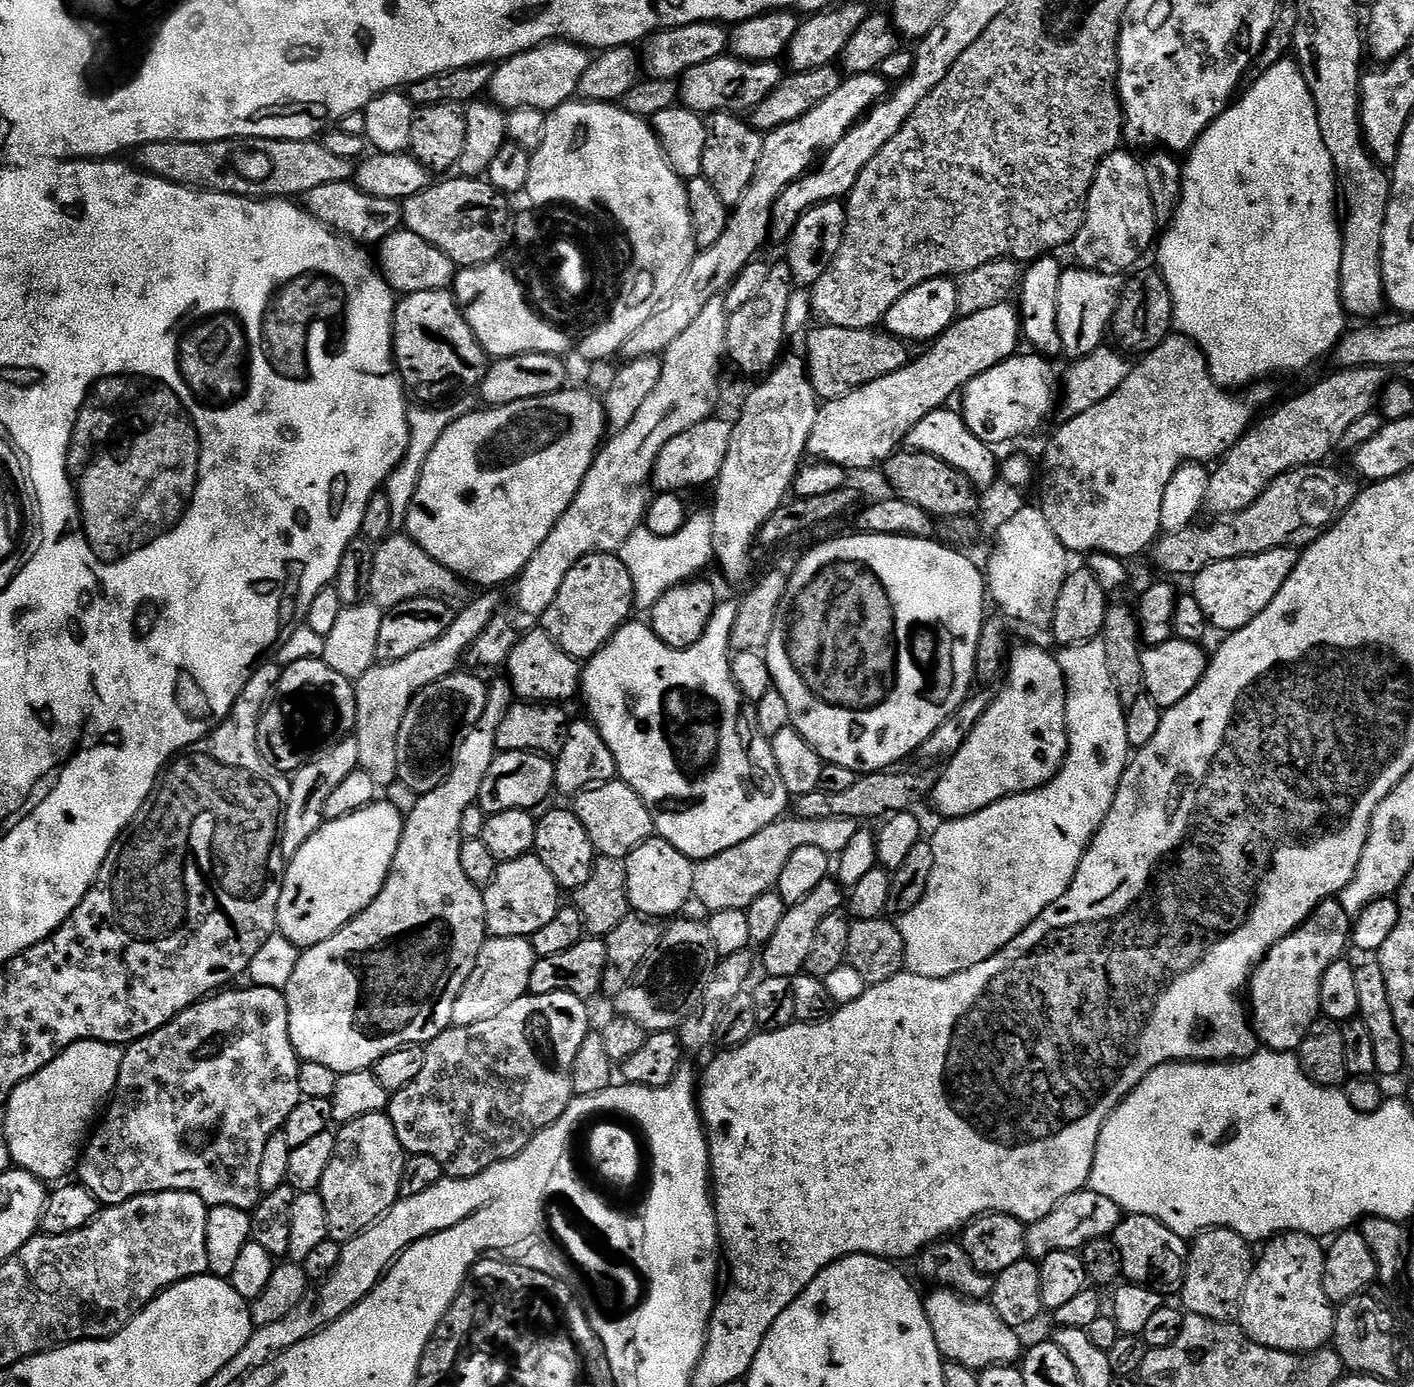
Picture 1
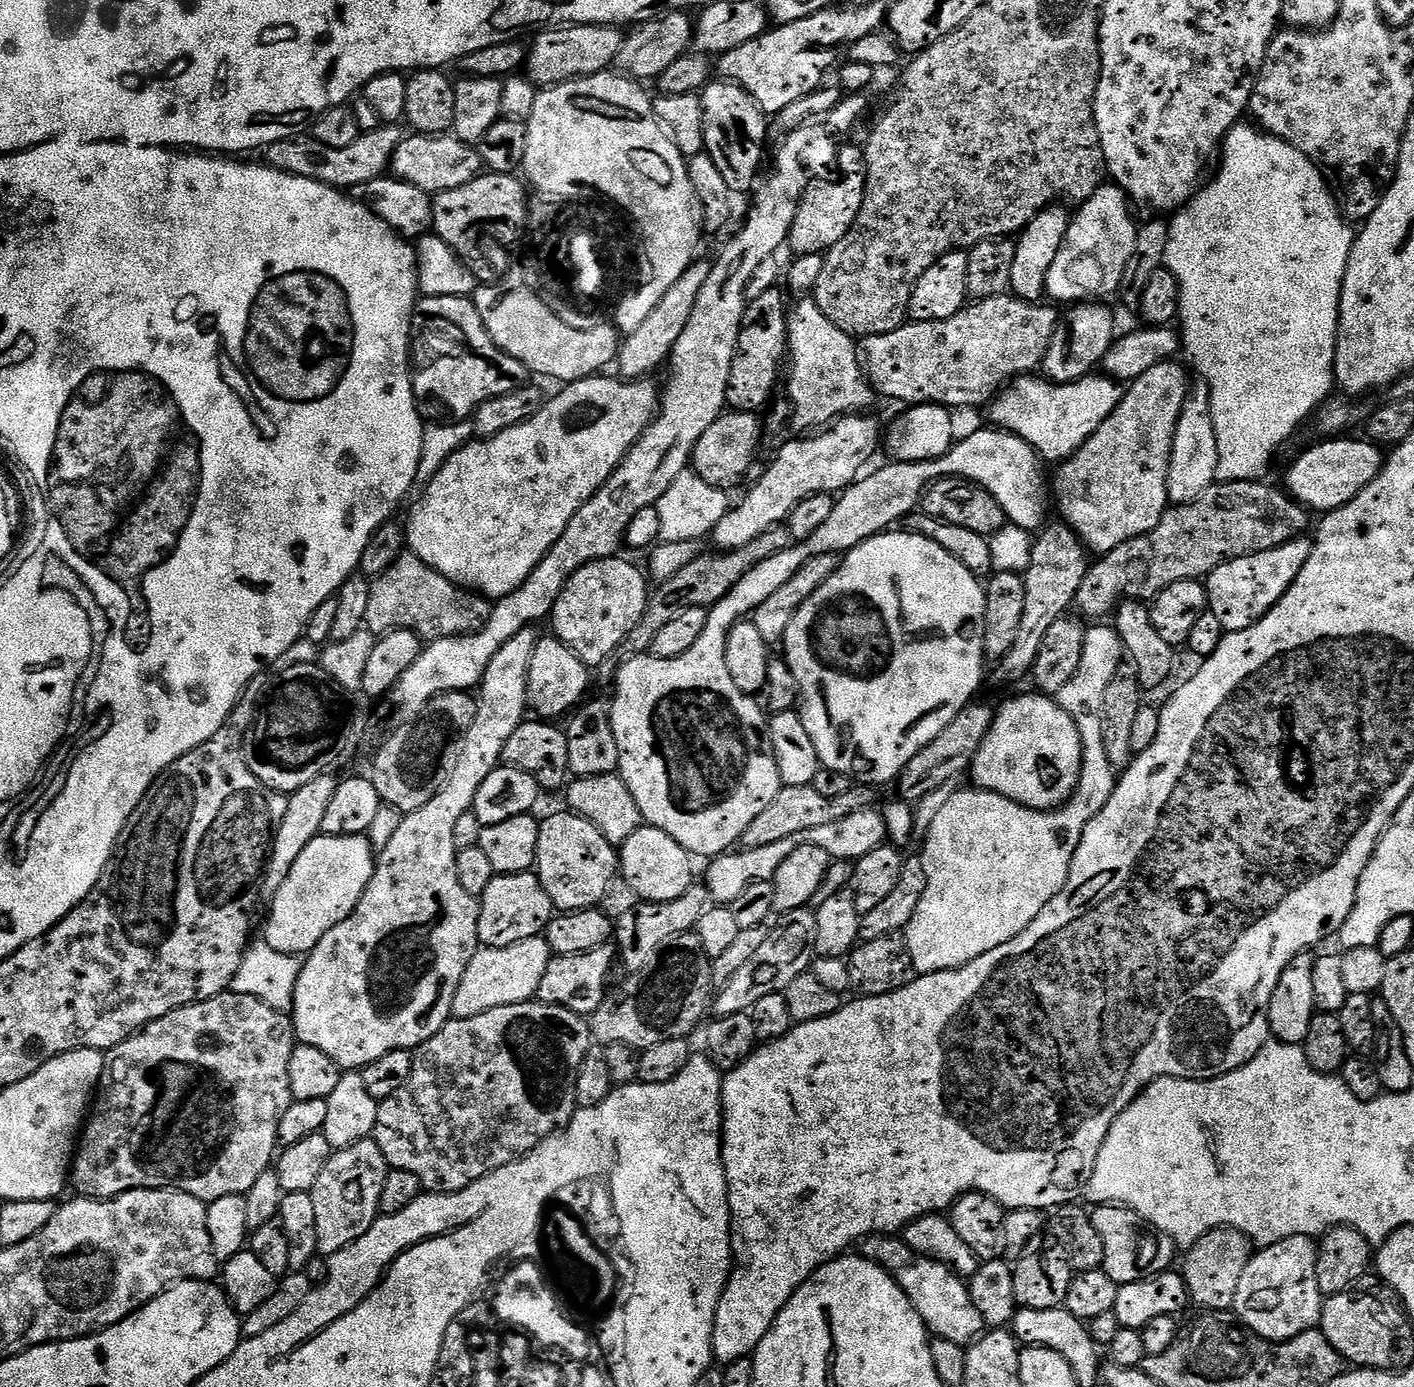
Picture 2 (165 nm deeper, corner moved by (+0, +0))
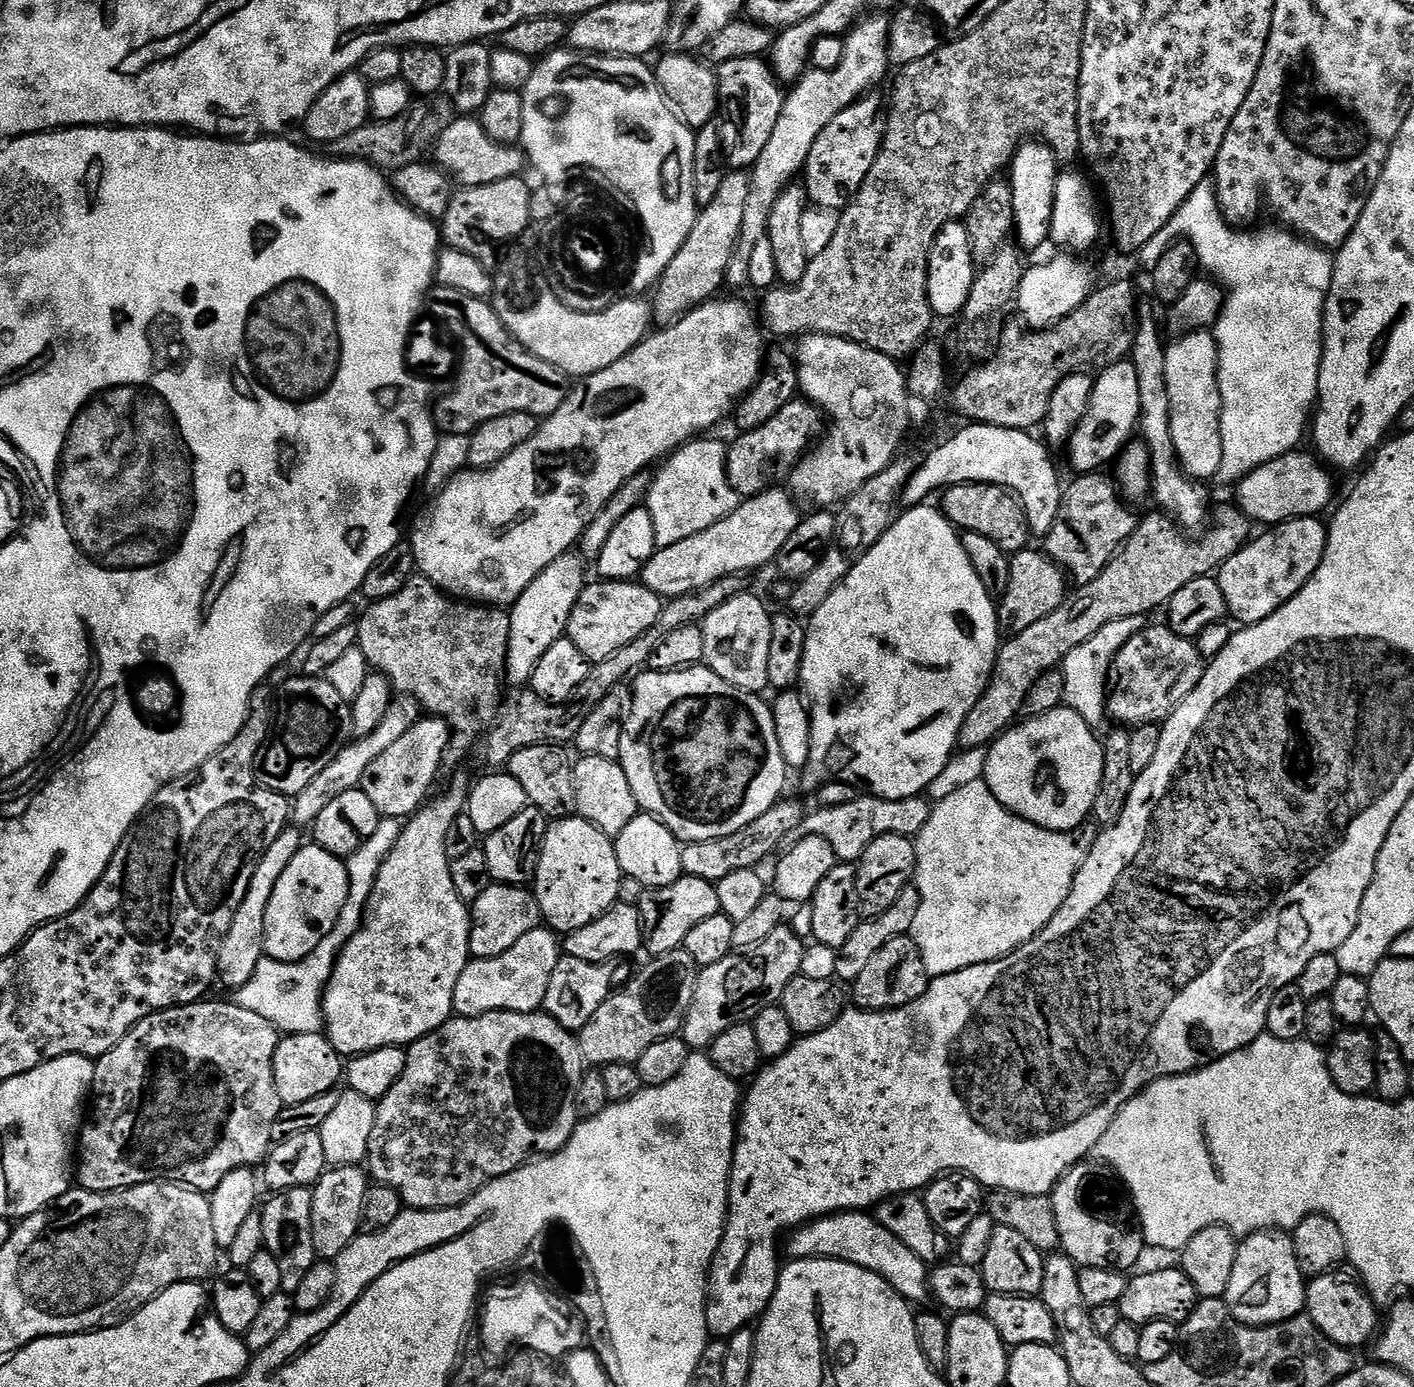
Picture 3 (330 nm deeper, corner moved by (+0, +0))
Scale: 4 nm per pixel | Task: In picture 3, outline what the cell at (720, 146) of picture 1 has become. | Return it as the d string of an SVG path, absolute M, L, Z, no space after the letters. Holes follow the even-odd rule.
M738 58L735 62L726 62L715 69L716 81L720 87L720 98L725 105L733 104L732 112L740 119L741 148L731 149L730 164L733 169L744 170L756 163L758 154L770 142L770 134L774 134L774 125L778 123L778 114L782 114L782 106L786 95L781 81L777 80L767 59Z

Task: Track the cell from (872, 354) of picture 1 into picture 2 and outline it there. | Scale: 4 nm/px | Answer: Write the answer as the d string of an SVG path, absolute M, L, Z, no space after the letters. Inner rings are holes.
M1005 294L969 303L958 314L945 320L906 322L890 334L863 337L864 375L877 397L901 400L901 405L943 404L949 410L991 405L998 393L1013 380L1035 373L1044 363L1044 355L1056 333L1062 316L1047 308L1047 303L1020 300Z

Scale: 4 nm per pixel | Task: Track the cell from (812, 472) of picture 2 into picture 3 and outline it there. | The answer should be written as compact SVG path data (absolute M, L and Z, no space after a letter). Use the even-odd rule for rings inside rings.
M780 486L741 499L736 509L726 518L714 522L714 526L690 538L682 538L682 542L674 542L674 546L657 548L650 562L646 562L641 570L639 583L662 598L671 598L702 590L718 582L718 578L749 574L767 564L769 567L778 550L786 546L786 538L790 538L800 524L802 512L799 510L797 501Z

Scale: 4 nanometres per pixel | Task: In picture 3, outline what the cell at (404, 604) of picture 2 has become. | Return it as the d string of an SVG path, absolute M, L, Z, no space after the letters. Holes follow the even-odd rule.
M414 574L398 590L398 594L392 594L390 598L369 603L368 609L361 611L358 616L356 629L358 638L356 643L366 654L366 662L369 669L378 671L392 683L393 689L400 696L411 696L421 709L429 716L436 716L439 720L448 723L452 729L452 743L446 757L447 763L460 764L468 756L468 751L475 744L484 740L484 748L488 751L488 760L492 764L507 765L508 759L518 750L526 746L538 746L539 744L567 745L575 741L578 730L582 730L582 722L590 718L592 710L602 702L616 688L621 687L628 675L639 673L651 661L652 652L662 642L670 630L678 630L678 626L687 624L700 624L710 614L710 610L718 610L722 602L730 602L730 598L740 595L745 591L745 577L727 576L718 578L710 586L706 586L697 592L691 592L685 596L671 597L660 611L660 617L656 627L646 630L630 646L622 646L610 654L610 658L602 658L602 662L591 665L586 674L586 682L574 690L574 694L565 704L547 704L538 694L531 690L520 690L517 696L508 696L504 700L504 688L506 689L506 654L510 642L510 615L503 607L485 606L475 602L461 602L440 591L440 587L430 582L426 577Z

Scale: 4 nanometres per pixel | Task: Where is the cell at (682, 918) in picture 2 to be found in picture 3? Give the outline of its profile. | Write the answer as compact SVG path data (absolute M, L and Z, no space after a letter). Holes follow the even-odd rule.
M681 875L670 886L649 888L645 890L638 905L640 917L644 923L643 951L649 957L661 956L673 952L675 948L683 948L686 934L694 930L706 918L714 918L720 911L718 890L711 880Z

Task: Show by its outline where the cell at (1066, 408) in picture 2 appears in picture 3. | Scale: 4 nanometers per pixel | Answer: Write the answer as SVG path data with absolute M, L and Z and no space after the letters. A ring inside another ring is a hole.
M1125 358L1117 364L1111 364L1099 375L1100 377L1095 377L1092 386L1092 397L1086 416L1082 418L1082 422L1078 422L1066 445L1068 460L1072 463L1073 473L1076 474L1092 474L1103 469L1100 468L1103 464L1111 465L1133 437L1140 422L1138 374L1131 359Z

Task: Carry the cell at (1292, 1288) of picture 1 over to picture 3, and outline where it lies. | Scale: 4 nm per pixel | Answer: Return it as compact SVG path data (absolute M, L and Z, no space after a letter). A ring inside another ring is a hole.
M1284 1230L1255 1232L1237 1243L1234 1270L1222 1297L1228 1311L1241 1324L1267 1326L1281 1324L1305 1311L1306 1277L1294 1258L1294 1242Z

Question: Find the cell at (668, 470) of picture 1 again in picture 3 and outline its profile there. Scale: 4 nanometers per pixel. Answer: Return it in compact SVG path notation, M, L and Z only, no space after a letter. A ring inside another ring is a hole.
M803 398L791 400L778 414L762 426L749 432L741 431L736 441L728 444L728 458L724 462L724 472L730 486L741 498L757 496L768 489L777 487L791 476L792 469L801 456L821 439L826 428L826 417L814 404Z

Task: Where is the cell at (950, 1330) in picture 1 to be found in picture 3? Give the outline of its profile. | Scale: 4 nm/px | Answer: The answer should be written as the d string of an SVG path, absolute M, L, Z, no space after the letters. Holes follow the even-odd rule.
M867 1211L835 1212L832 1216L823 1216L808 1224L792 1229L787 1233L782 1244L782 1252L788 1260L837 1260L850 1262L854 1266L862 1266L874 1274L878 1274L890 1287L909 1302L928 1300L929 1265L913 1254L903 1242L898 1242L886 1226L876 1220L875 1215Z

